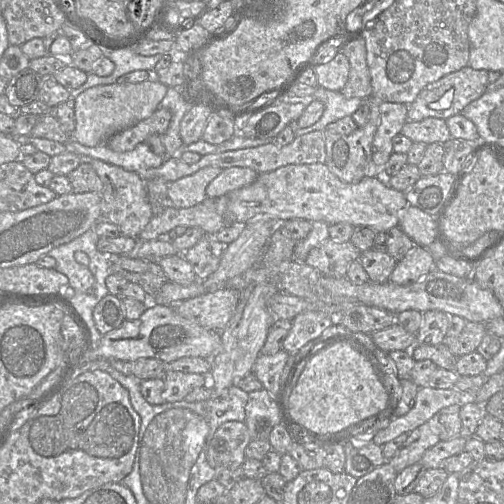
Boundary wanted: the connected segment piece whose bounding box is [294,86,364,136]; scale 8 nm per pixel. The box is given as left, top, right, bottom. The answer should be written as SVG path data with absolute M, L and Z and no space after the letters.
M320 86L313 93L313 99L324 104L324 111L320 119L307 128L295 129L295 135L301 135L312 131L323 132L328 124L352 114L363 104L361 98L347 98L341 91L332 91Z

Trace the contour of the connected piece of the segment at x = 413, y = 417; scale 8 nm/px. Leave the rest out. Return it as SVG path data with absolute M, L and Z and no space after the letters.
M419 387L412 409L403 416L395 416L384 428L376 432L373 441L382 447L401 434L410 433L428 422L441 409L454 404L461 406L465 402L466 396L455 388Z

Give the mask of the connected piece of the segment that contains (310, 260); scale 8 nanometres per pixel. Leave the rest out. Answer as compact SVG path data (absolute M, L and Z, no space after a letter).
M331 238L313 248L304 263L316 268L321 274L331 277L346 277L347 269L354 260L359 260L361 251L350 241L339 242Z

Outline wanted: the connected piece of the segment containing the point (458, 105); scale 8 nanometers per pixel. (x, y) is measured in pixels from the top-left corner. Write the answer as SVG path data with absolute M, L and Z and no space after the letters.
M466 66L428 84L421 90L416 99L407 105L408 121L419 122L430 117L446 120L460 114L468 104L484 94L489 84L488 72L488 70L476 70Z

